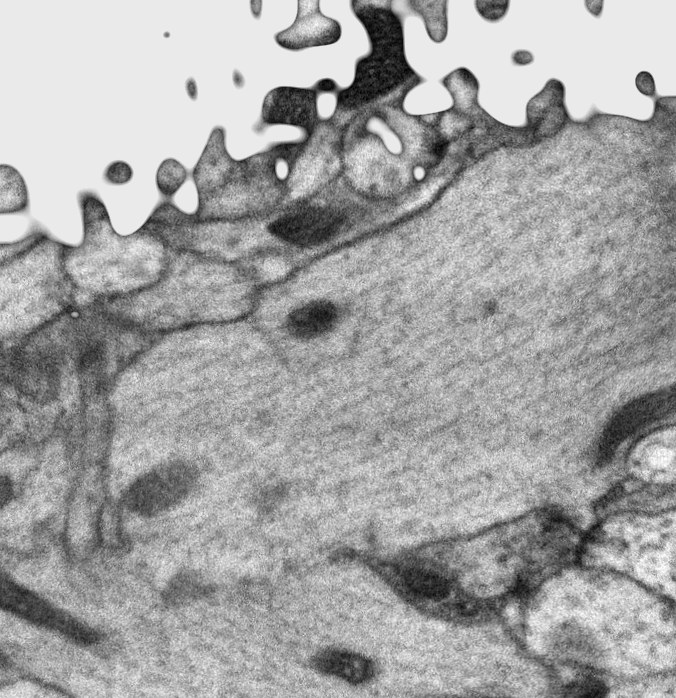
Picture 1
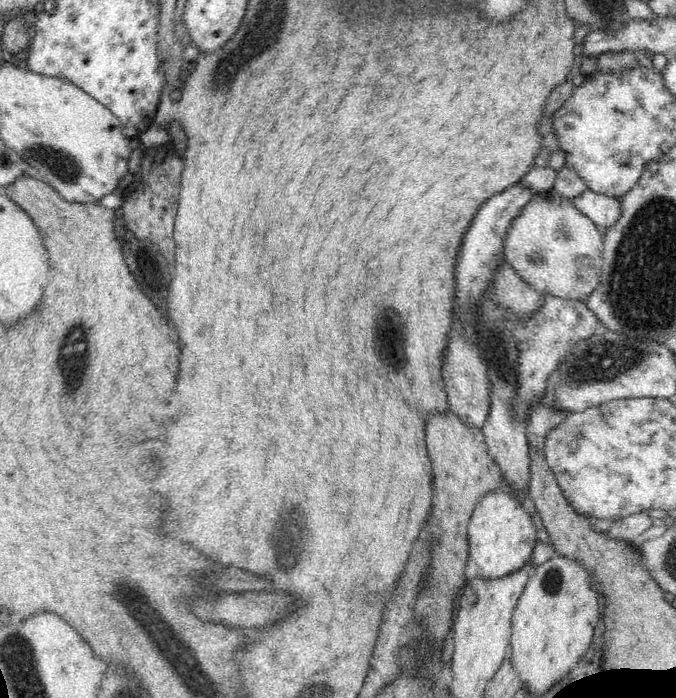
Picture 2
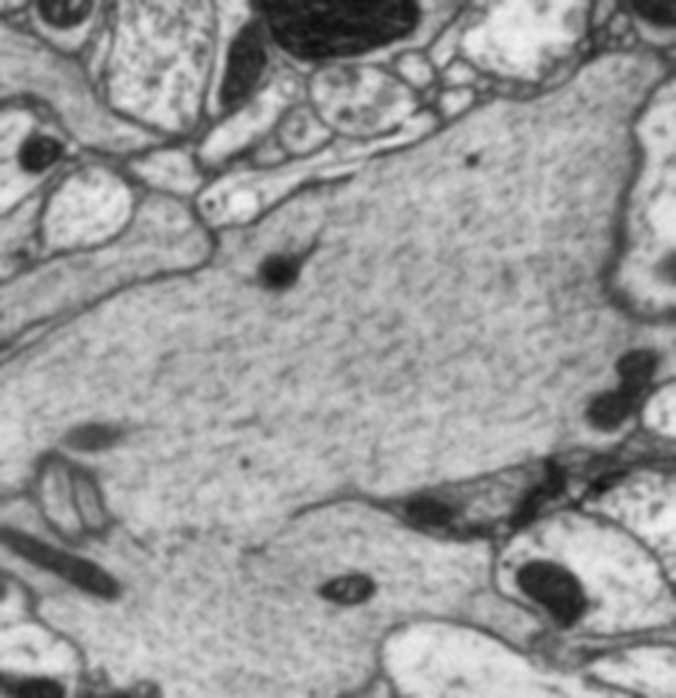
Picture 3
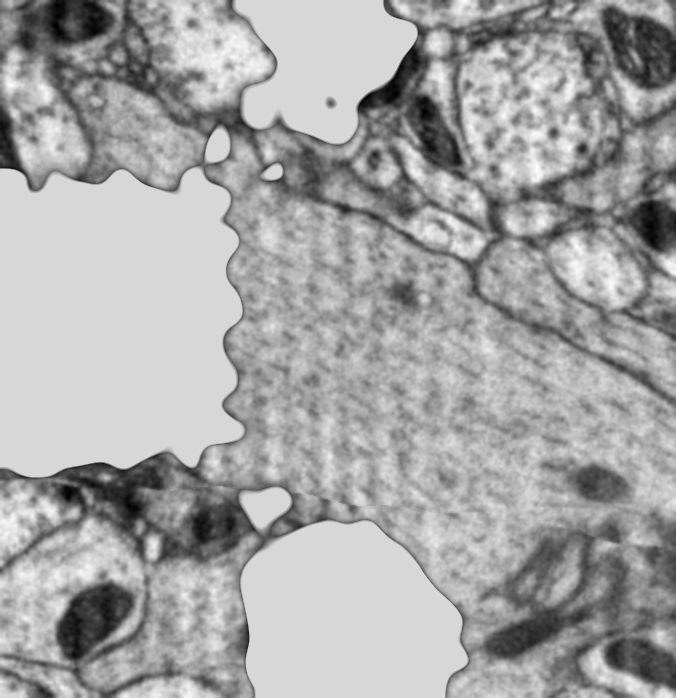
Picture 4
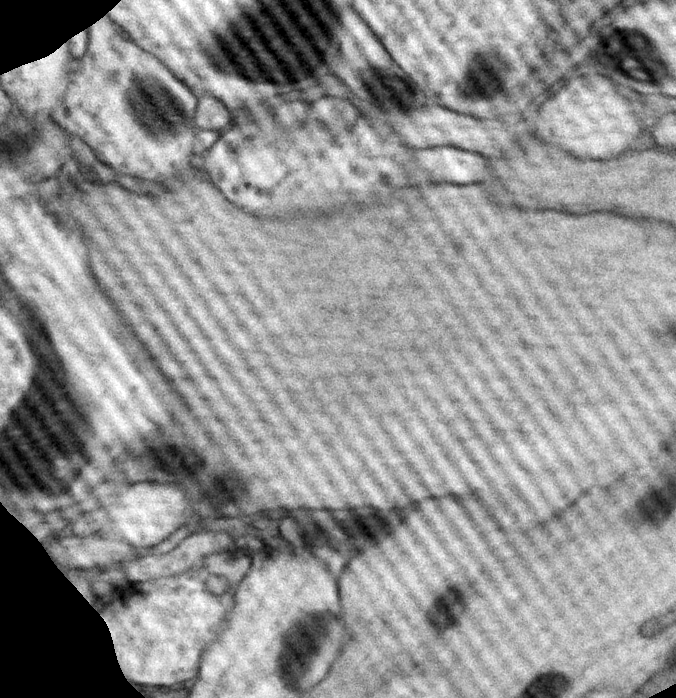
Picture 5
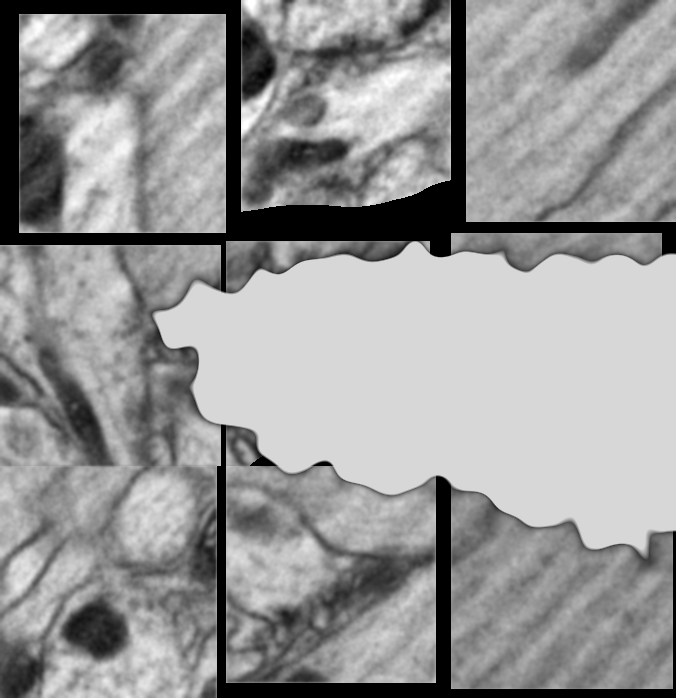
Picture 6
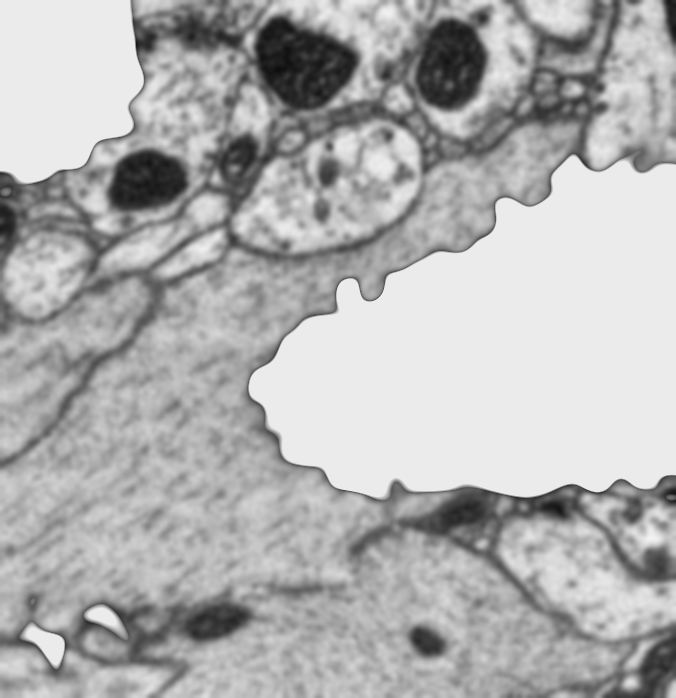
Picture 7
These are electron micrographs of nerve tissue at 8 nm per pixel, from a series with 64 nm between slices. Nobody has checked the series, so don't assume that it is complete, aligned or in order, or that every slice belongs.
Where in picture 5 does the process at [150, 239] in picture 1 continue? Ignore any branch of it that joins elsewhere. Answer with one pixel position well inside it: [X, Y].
[590, 119]

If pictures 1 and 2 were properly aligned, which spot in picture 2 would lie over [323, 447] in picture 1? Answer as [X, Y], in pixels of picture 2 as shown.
[277, 357]

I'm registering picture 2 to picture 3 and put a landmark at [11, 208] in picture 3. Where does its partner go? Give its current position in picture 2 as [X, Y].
[513, 611]

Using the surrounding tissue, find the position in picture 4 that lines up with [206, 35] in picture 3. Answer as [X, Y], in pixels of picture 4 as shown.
[469, 96]

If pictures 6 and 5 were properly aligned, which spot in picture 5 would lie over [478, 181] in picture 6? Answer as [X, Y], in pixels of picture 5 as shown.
[540, 276]

